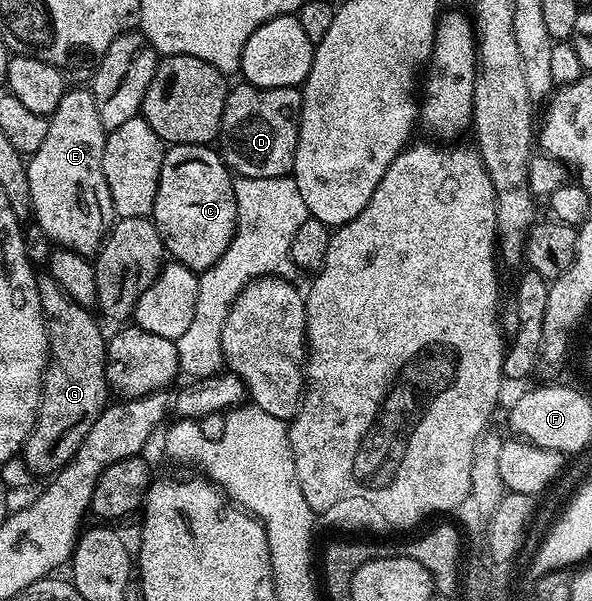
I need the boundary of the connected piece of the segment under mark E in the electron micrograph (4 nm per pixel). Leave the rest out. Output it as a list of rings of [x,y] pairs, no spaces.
[[[65,89],[62,100],[58,100],[58,108],[48,118],[46,136],[42,139],[42,144],[27,159],[26,165],[30,180],[32,212],[42,232],[46,232],[46,236],[52,239],[56,246],[64,246],[67,250],[92,256],[111,232],[116,210],[112,206],[110,188],[102,172],[106,131],[102,120],[98,120],[98,104],[94,104],[91,89],[76,89],[80,90]]]

